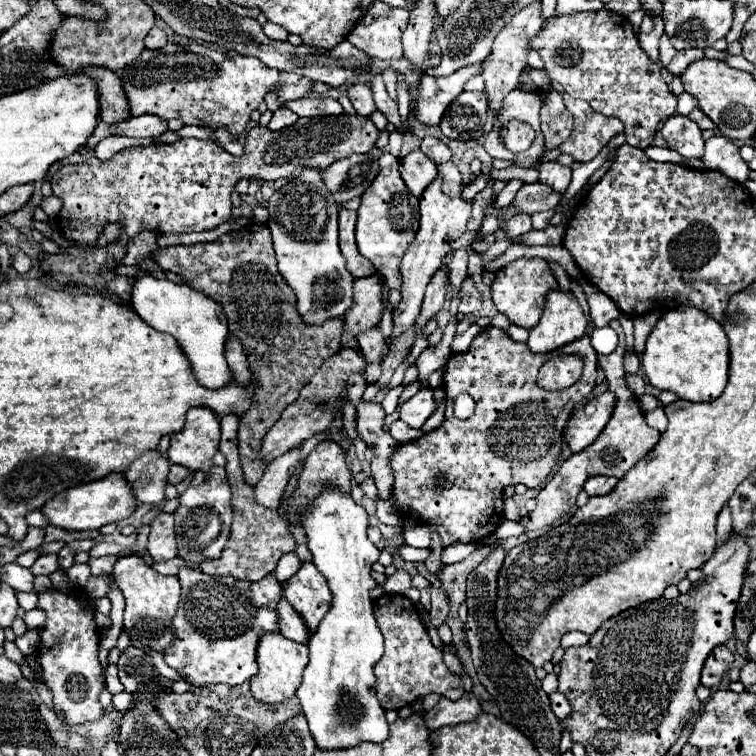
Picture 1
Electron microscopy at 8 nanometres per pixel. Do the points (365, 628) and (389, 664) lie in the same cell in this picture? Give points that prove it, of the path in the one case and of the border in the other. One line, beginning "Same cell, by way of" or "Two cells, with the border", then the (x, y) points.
Two cells, with the border (375, 614), (377, 624), (384, 638), (384, 654), (373, 668), (376, 678), (375, 690), (381, 706), (386, 711)

